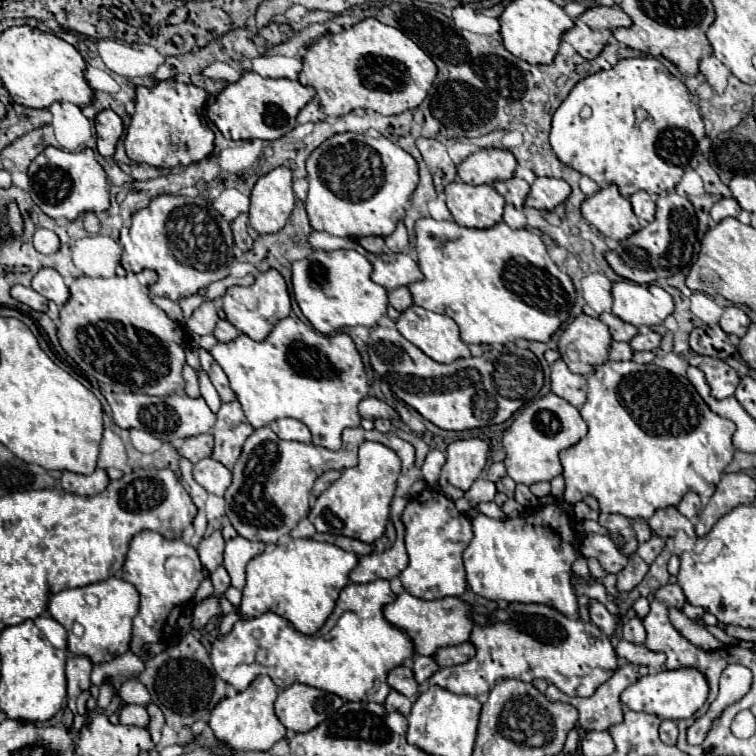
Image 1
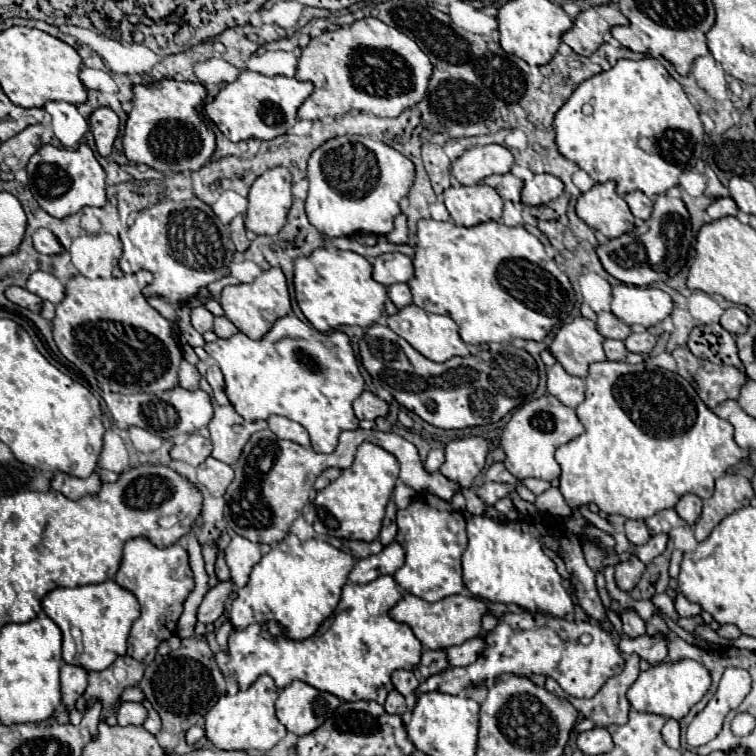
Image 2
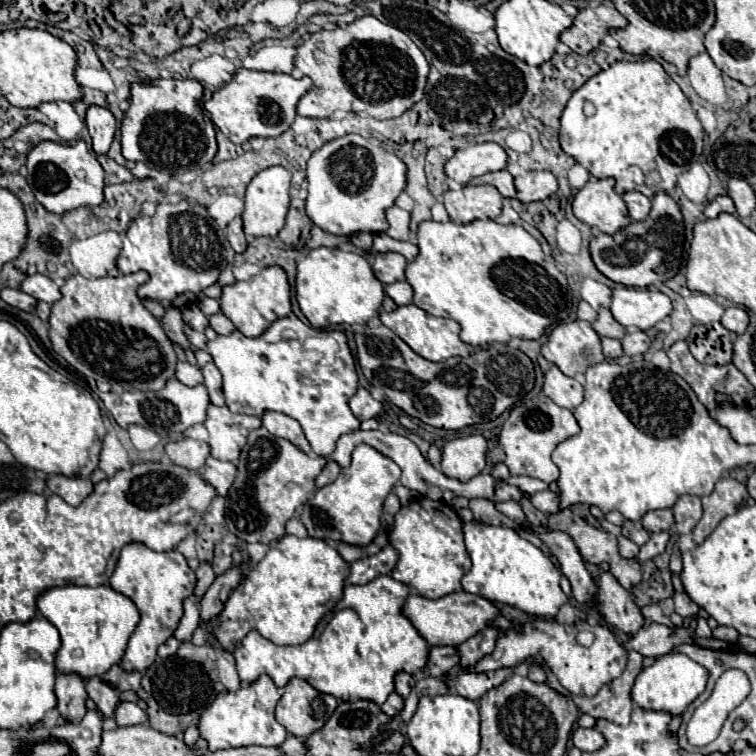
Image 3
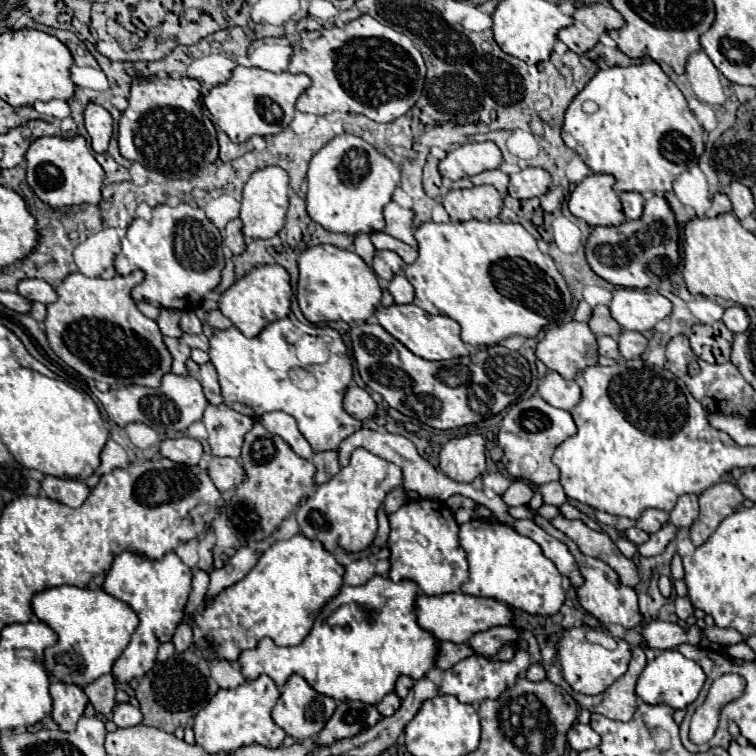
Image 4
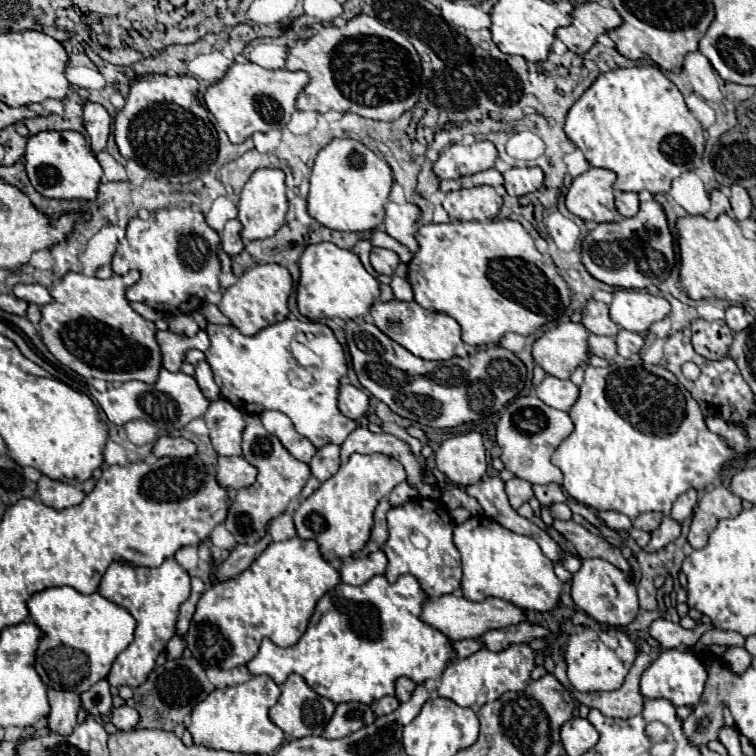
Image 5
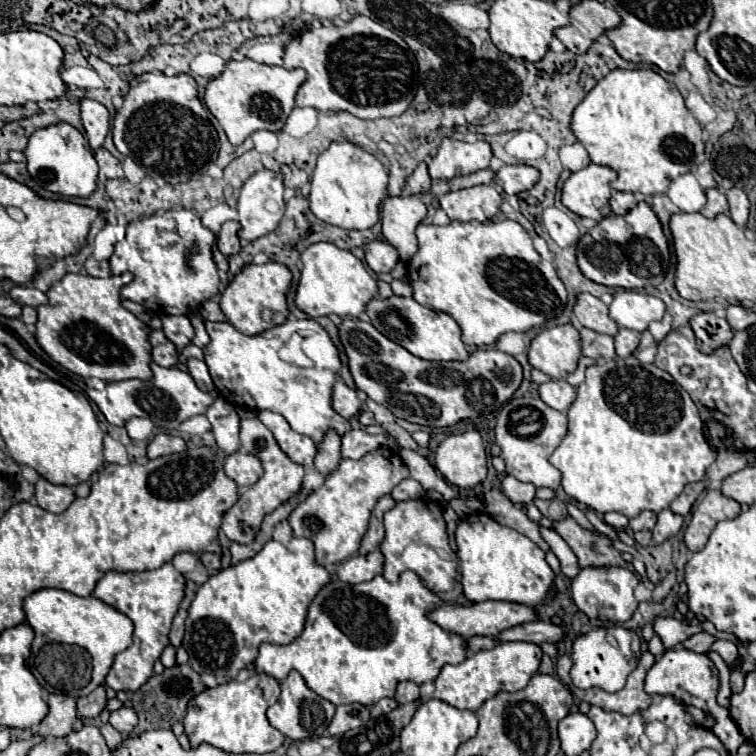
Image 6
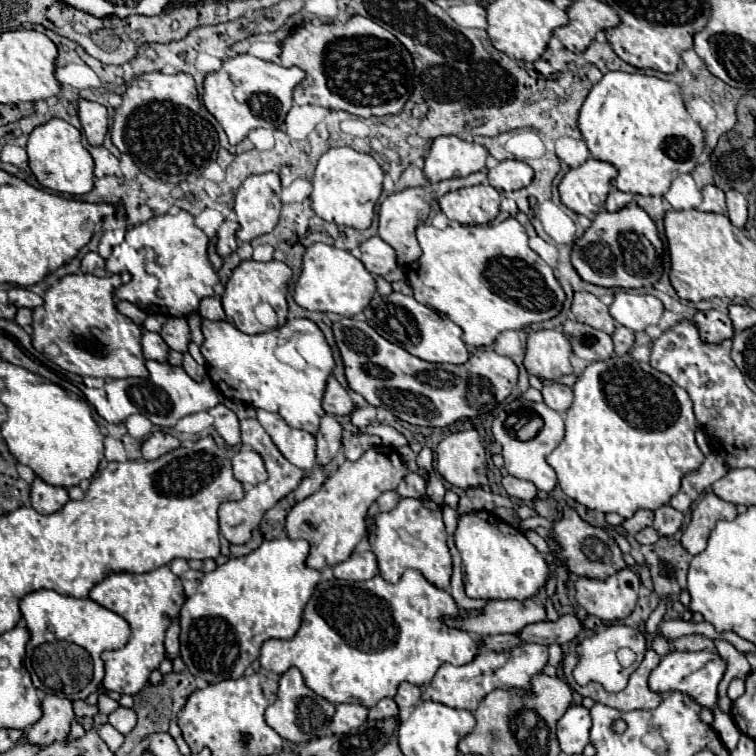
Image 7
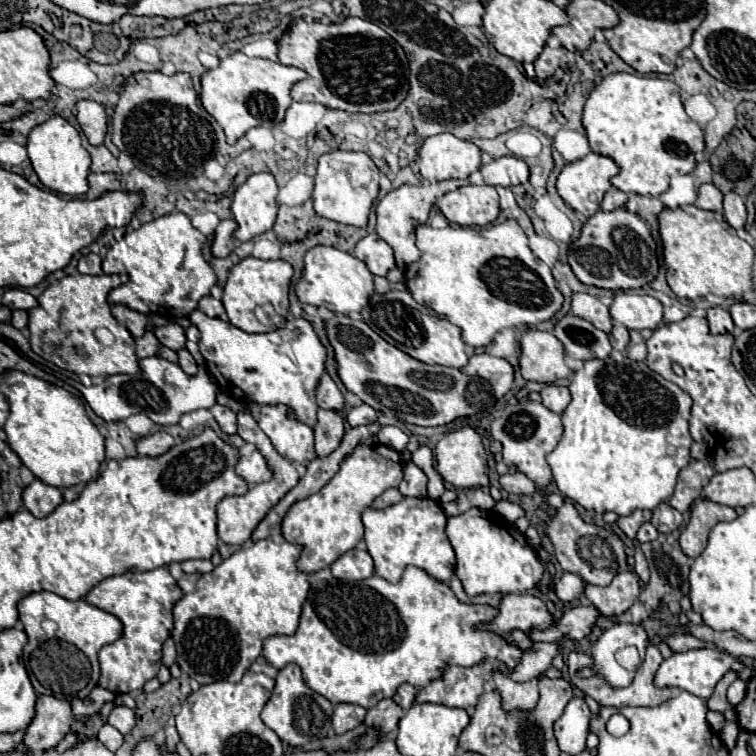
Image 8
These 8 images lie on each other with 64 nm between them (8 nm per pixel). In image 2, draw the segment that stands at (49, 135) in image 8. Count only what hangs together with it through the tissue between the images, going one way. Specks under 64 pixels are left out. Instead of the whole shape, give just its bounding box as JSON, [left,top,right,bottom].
[28,144,106,218]

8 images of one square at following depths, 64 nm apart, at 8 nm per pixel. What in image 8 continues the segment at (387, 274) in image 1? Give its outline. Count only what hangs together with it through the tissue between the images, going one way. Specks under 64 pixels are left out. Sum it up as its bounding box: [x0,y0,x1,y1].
[354,234,396,276]

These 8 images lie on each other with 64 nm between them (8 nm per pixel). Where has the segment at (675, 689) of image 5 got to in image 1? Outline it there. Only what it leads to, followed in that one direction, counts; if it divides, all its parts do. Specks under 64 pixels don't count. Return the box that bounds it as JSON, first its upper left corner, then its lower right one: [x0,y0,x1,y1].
[620,668,708,720]

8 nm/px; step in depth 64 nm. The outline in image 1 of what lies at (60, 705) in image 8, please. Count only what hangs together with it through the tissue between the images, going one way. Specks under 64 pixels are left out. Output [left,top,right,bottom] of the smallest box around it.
[66,656,92,698]

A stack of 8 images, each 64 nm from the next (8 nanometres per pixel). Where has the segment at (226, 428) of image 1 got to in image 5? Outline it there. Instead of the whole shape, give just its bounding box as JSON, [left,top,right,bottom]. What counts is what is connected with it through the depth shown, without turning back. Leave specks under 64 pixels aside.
[204,402,246,456]

